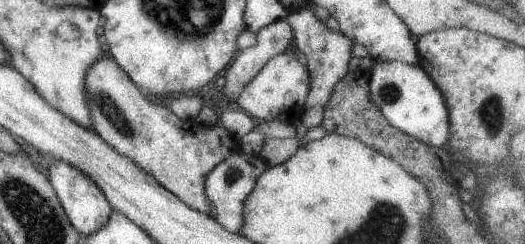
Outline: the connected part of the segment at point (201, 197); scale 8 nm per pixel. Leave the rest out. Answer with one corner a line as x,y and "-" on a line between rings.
102,56
102,59
94,61
90,69
86,71
84,79
84,89
86,89
86,105
90,107
90,119
94,132
116,153
122,157
128,157
134,167
142,169
148,177
154,177
154,181
166,189
168,193
174,195
184,205
190,209
209,214
212,209
212,203
206,195
206,175
212,171
216,165
230,157
232,153
239,152
239,139
226,131
220,125
202,125
195,123
192,119
179,119
166,107
152,103
146,96
143,96
136,88
136,85
130,81
123,73
122,69
111,59

